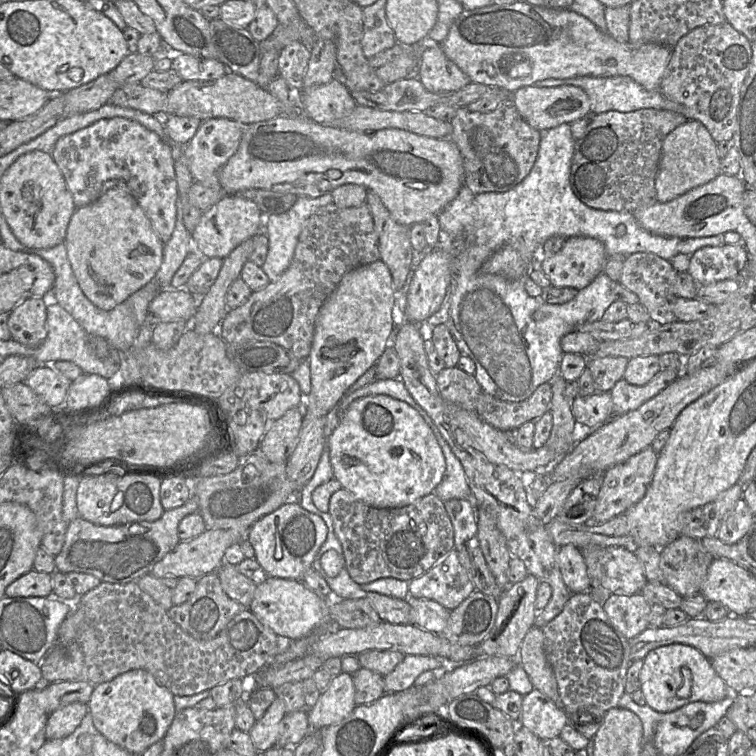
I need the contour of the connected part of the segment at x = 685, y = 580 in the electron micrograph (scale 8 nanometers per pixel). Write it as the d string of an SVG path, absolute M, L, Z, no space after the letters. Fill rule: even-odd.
M679 536L660 549L664 583L681 597L700 594L708 568L714 559L700 540Z

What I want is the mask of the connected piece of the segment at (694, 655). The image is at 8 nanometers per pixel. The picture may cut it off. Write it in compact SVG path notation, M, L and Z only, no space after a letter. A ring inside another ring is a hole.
M673 643L651 650L639 675L646 704L658 712L671 712L691 702L716 702L733 694L717 674L710 659L690 645Z

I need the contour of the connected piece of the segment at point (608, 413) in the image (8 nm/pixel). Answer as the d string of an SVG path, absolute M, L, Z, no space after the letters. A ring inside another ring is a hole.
M595 392L589 396L577 396L571 401L571 411L583 435L613 417L613 403L609 392Z

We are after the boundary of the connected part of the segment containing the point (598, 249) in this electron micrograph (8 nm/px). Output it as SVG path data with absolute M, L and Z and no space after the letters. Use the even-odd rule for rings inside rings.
M591 237L567 238L557 253L539 258L539 268L554 287L581 290L603 272L608 259L601 241Z

